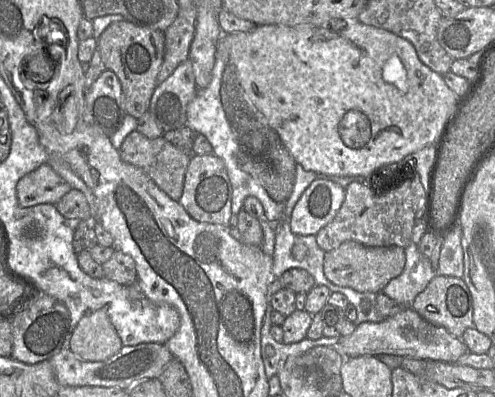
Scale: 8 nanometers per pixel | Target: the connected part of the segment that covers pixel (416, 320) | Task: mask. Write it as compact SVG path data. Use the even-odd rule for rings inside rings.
M406 308L380 322L359 324L351 335L340 337L338 351L346 358L396 355L447 363L456 363L460 357L468 353L467 346L461 338L453 336L442 327L429 323L413 308Z

